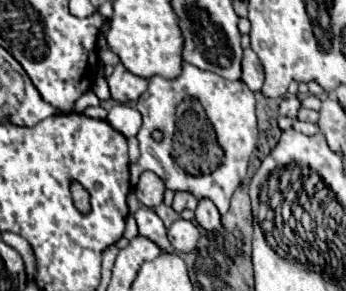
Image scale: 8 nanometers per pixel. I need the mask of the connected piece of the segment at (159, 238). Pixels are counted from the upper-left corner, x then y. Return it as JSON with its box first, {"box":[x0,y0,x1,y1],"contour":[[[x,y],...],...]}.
{"box":[134,205,174,253],"contour":[[[142,205],[142,207],[134,213],[134,217],[136,217],[136,221],[138,221],[138,227],[140,227],[140,235],[142,235],[142,237],[154,241],[154,243],[160,247],[160,251],[164,251],[164,253],[174,253],[170,241],[166,239],[166,227],[164,227],[164,223],[160,221],[160,217],[158,217],[152,209],[148,209],[148,207]]]}

